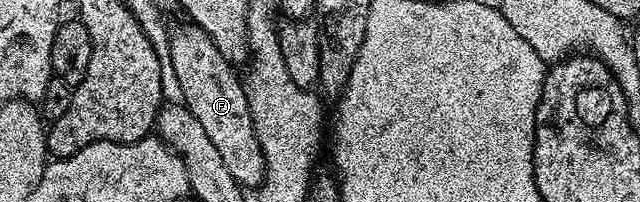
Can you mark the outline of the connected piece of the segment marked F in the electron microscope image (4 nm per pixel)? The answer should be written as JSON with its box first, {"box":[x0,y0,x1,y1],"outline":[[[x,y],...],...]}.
{"box":[170,26,267,186],"outline":[[[196,26],[191,30],[170,33],[171,65],[181,86],[182,103],[186,104],[193,118],[201,122],[205,134],[213,141],[225,166],[229,166],[229,174],[233,174],[235,181],[241,186],[258,186],[263,183],[267,167],[255,137],[244,81],[240,73],[239,76],[235,73],[236,65],[222,56],[209,34]]]}

